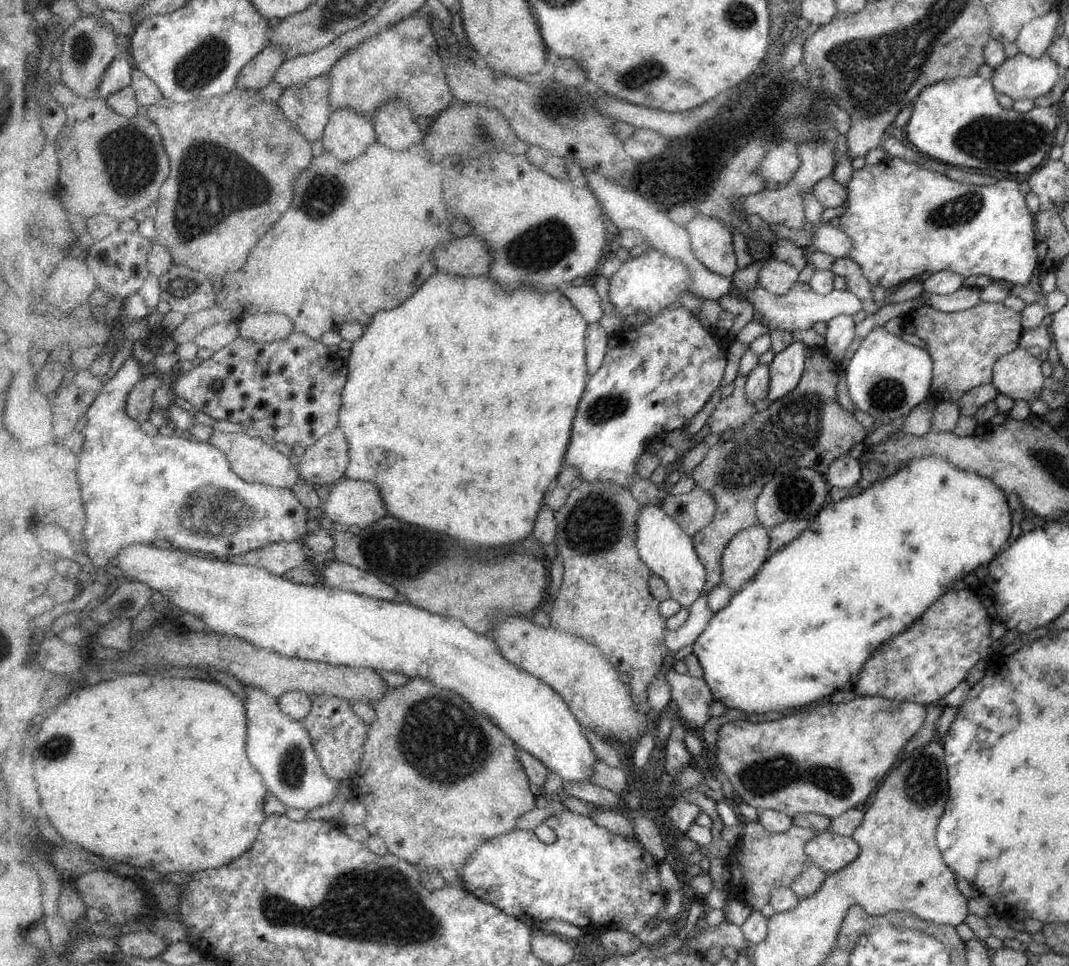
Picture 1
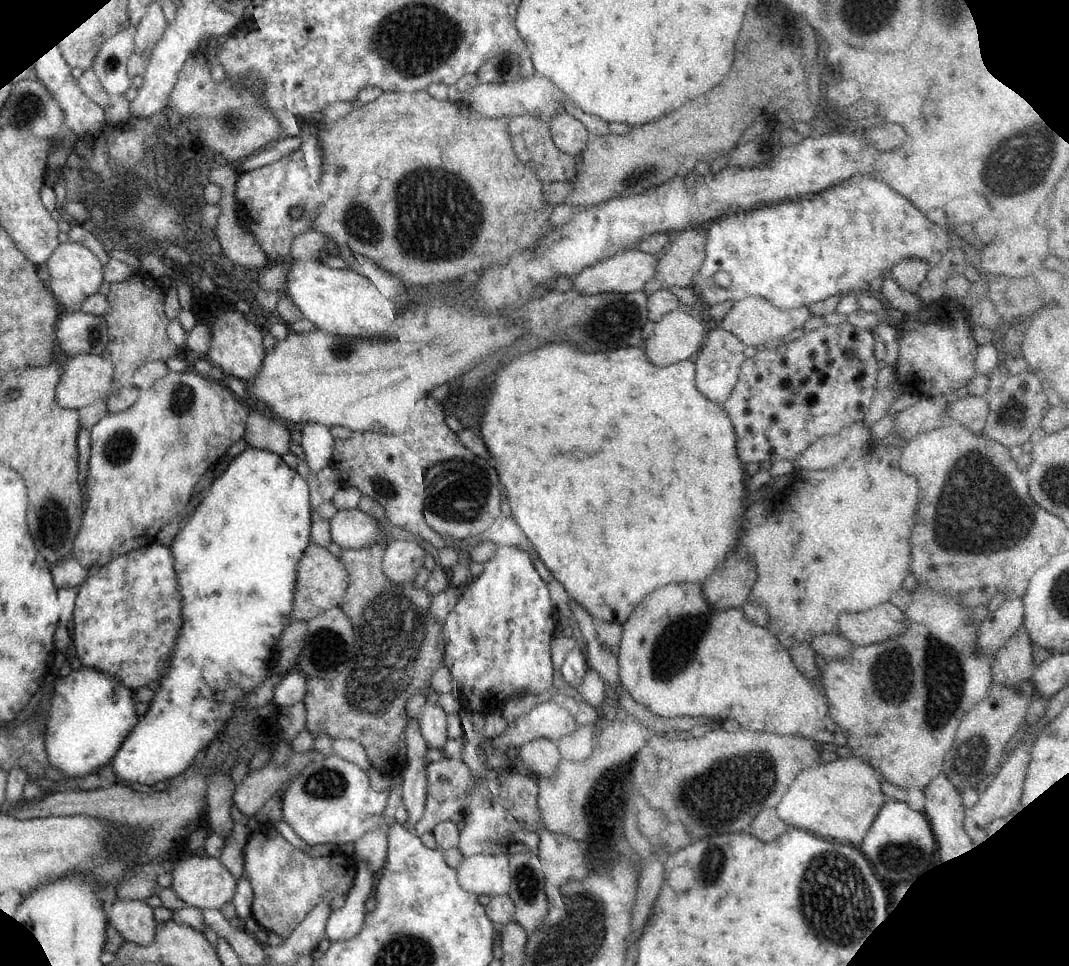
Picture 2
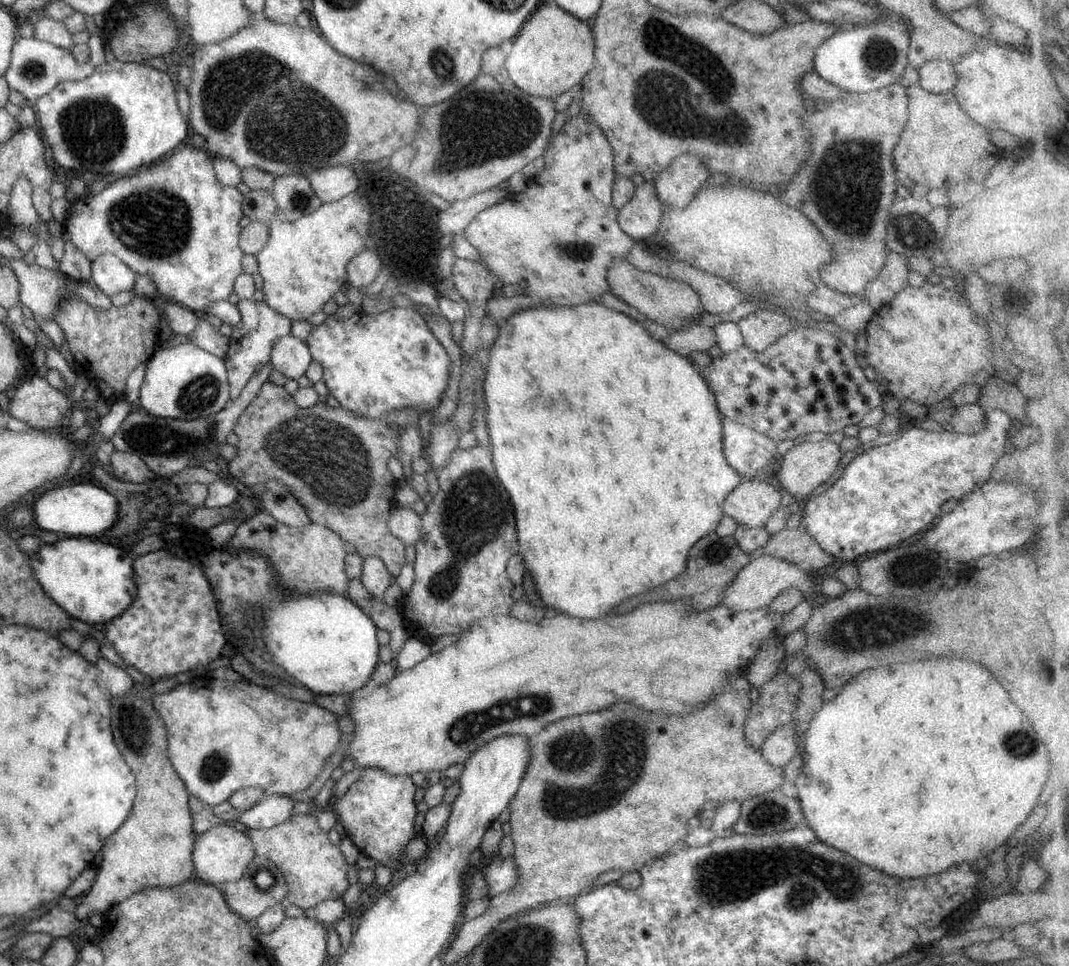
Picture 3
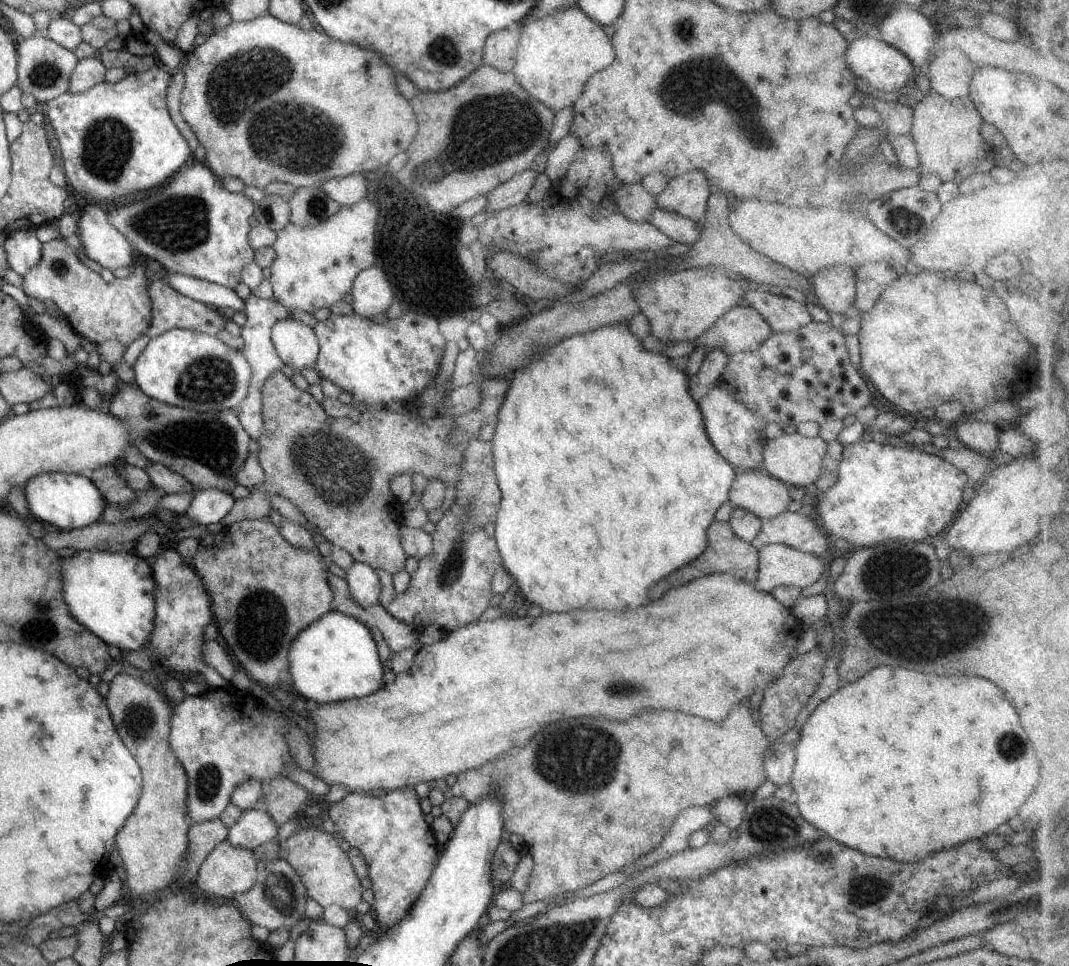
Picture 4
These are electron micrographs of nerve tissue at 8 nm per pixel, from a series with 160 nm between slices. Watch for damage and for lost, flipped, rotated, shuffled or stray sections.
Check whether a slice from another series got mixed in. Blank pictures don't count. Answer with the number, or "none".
none

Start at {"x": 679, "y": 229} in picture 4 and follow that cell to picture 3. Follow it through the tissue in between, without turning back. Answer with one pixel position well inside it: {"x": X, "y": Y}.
{"x": 638, "y": 218}

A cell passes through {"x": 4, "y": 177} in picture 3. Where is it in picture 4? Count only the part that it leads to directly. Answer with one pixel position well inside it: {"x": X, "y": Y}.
{"x": 33, "y": 201}

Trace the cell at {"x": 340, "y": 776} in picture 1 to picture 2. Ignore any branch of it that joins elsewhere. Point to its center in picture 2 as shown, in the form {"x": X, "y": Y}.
{"x": 530, "y": 142}

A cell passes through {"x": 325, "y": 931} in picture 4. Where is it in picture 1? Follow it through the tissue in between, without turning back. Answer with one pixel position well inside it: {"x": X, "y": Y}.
{"x": 897, "y": 867}

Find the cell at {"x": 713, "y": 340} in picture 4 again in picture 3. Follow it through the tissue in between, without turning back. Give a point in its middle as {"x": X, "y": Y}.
{"x": 759, "y": 329}

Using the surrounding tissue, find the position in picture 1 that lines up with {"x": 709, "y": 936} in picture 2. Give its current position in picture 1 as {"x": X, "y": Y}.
{"x": 685, "y": 25}

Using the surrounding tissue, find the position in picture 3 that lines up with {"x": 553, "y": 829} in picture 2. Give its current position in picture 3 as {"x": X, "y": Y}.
{"x": 333, "y": 203}

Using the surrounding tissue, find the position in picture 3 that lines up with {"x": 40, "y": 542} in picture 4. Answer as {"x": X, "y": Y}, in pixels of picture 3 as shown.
{"x": 41, "y": 538}

